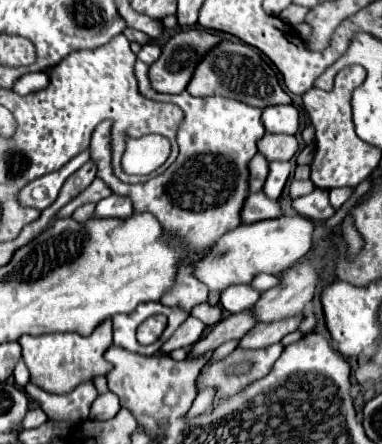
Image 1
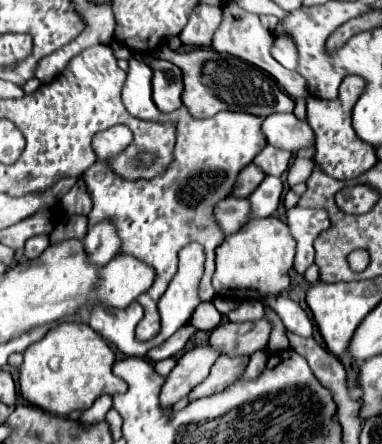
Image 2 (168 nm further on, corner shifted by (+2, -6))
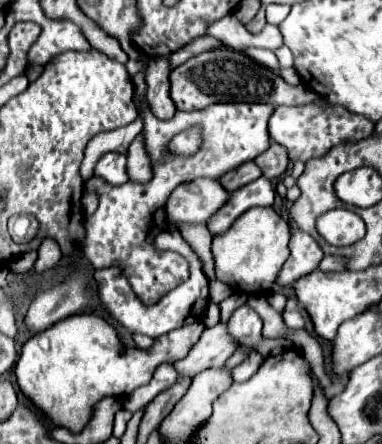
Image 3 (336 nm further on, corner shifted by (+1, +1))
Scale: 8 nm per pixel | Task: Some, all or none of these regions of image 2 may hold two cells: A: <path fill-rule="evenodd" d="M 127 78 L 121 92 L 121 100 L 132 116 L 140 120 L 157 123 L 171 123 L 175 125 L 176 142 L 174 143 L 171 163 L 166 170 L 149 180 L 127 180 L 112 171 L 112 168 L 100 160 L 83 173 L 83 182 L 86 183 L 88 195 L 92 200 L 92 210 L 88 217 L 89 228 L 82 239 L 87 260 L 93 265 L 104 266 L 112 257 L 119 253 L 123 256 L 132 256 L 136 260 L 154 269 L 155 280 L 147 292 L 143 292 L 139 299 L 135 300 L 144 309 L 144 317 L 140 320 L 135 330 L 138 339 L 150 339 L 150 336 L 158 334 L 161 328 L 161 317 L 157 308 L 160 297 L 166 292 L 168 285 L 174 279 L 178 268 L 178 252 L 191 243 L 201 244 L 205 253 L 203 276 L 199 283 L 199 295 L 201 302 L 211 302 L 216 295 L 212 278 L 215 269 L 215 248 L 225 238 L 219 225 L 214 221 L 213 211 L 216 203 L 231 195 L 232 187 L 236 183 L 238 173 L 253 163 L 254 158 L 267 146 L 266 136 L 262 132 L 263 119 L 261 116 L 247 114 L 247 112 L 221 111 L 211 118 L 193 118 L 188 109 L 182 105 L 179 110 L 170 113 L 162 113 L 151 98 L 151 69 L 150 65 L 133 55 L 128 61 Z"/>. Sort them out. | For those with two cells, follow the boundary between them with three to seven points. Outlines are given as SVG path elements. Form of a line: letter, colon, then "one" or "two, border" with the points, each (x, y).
A: two, border (89, 227), (101, 220), (111, 221), (120, 242), (117, 249), (118, 252)

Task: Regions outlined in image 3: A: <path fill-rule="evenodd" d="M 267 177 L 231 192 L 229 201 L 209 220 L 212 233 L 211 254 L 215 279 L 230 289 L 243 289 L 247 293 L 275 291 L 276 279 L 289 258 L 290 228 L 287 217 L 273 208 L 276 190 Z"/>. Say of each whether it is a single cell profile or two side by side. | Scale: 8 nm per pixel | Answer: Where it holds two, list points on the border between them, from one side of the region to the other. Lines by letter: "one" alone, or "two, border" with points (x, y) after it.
A: two, border (271, 206), (258, 205), (247, 209), (223, 232), (212, 236)

